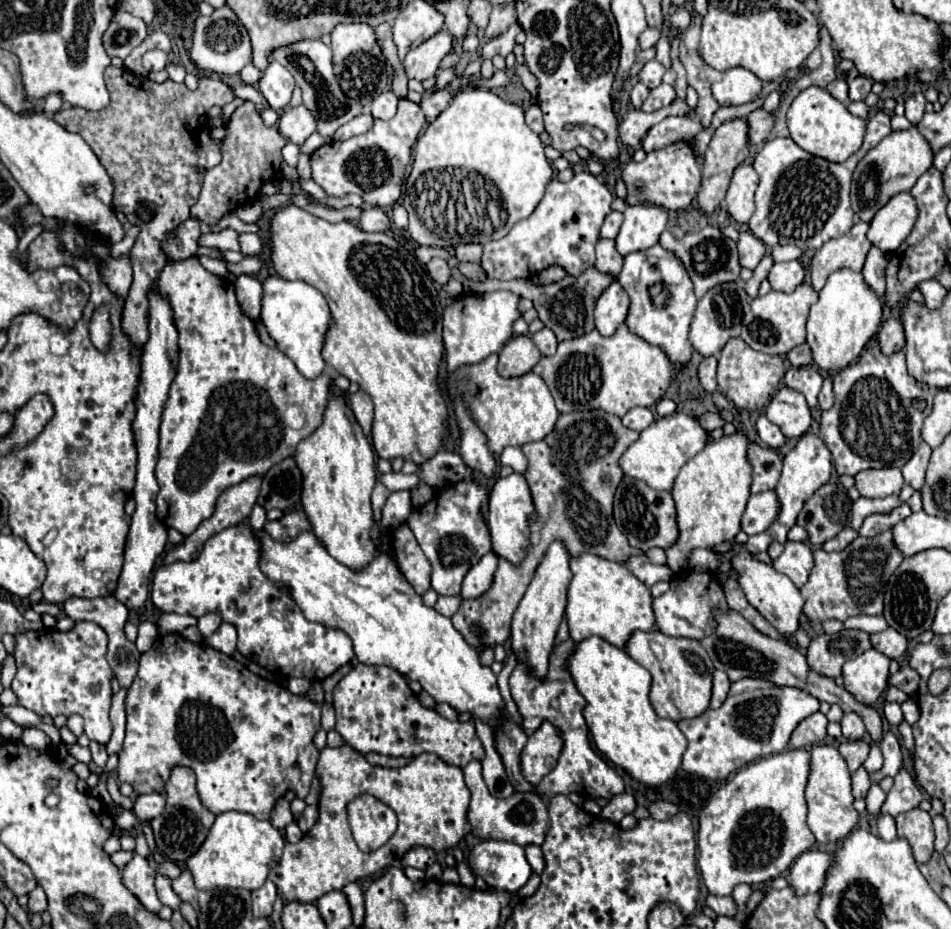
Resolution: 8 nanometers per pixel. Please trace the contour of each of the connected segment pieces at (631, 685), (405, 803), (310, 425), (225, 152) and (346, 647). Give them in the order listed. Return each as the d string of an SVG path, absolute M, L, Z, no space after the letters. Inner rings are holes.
M598 636L574 644L566 664L586 700L584 718L596 748L646 786L660 786L672 778L680 768L686 740L674 720L664 720L654 712L648 700L650 672Z
M326 746L320 750L316 776L322 786L318 822L298 844L286 842L280 864L274 866L268 876L284 896L284 902L294 898L300 902L314 902L332 890L342 890L342 886L350 882L368 878L374 872L388 868L394 860L400 860L406 852L410 852L410 848L414 850L426 846L434 852L442 852L446 848L454 848L466 834L470 834L470 792L464 784L462 768L446 764L436 754L424 752L402 768L382 768L368 764L364 756L350 746ZM360 794L378 798L398 816L396 834L368 856L360 856L346 820L346 806Z
M198 258L168 260L158 286L164 300L174 310L174 324L180 336L180 364L170 386L160 426L160 456L156 464L160 492L156 496L156 518L168 528L176 528L182 536L190 536L202 520L212 516L218 496L228 486L254 474L266 474L272 466L292 456L298 442L320 426L332 380L328 376L318 376L314 380L302 376L288 356L262 344L252 320L246 318L238 306L234 284L210 274ZM254 390L260 402L256 412L250 404L250 392Z
M244 102L234 110L230 122L226 124L226 138L222 142L222 162L204 174L204 186L198 202L192 206L192 216L200 218L208 226L216 226L224 212L232 212L242 204L256 200L262 184L272 178L280 178L282 146L286 138L280 136L276 126L266 126L256 114L252 102Z
M236 524L212 536L204 550L196 560L190 562L174 562L156 570L152 580L152 602L164 612L176 614L192 614L202 616L206 608L218 608L224 622L230 622L238 630L238 652L248 660L268 668L276 676L294 678L304 676L312 682L320 682L334 674L340 666L348 664L354 658L352 640L334 628L328 628L318 622L310 622L304 618L298 604L292 600L288 588L276 586L262 570L260 570L260 542L252 536L248 526Z

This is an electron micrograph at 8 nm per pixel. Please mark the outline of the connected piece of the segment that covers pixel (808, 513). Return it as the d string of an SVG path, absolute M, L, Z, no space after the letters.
M824 484L804 504L796 524L806 528L812 546L822 546L848 524L848 506L850 500L842 486Z

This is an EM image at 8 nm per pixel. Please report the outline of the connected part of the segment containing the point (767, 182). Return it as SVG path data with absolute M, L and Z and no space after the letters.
M884 112L872 114L868 118L862 148L840 164L804 152L792 138L774 138L766 142L762 152L754 158L754 170L760 176L760 184L756 190L756 212L750 218L748 228L768 246L794 244L802 250L820 248L826 240L848 232L854 218L848 198L854 168L866 152L890 132L890 116Z

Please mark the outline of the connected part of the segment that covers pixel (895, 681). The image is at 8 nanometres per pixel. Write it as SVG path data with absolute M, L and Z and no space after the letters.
M902 666L892 678L890 678L890 684L900 688L902 692L906 692L908 696L912 696L918 688L918 682L920 682L920 676L916 670L912 670L910 666Z

